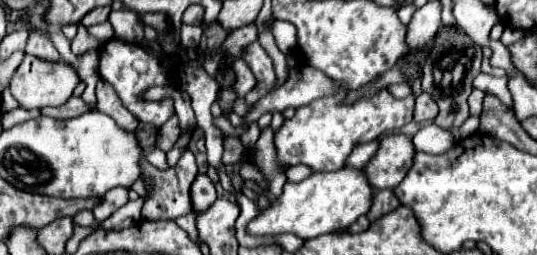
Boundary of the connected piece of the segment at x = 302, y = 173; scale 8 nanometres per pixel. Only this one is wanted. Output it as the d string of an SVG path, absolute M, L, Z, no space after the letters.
M302 164L293 166L286 171L287 181L295 183L302 181L310 176L310 174L312 174L311 168L308 168L308 166L304 166Z

